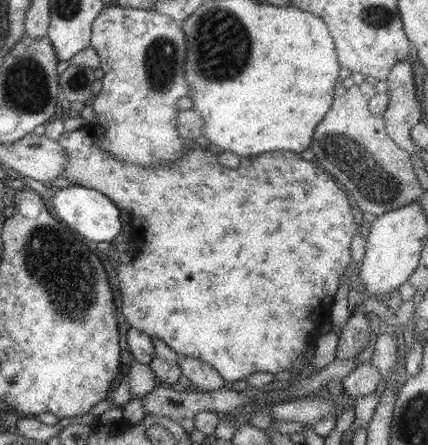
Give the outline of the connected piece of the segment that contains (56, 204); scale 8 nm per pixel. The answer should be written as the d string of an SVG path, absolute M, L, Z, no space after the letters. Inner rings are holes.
M73 185L51 194L50 198L55 214L65 226L71 226L77 234L81 234L81 238L87 238L91 242L111 242L113 238L120 238L122 226L119 222L119 209L103 194Z

